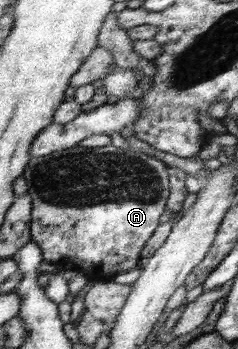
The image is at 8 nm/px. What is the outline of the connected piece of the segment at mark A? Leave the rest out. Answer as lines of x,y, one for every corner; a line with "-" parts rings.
78,144
64,150
46,154
46,156
32,157
27,170
24,170
24,179
28,183
28,195
32,199
31,220
29,224
31,230
30,239
34,239
34,241
39,243
46,262
55,265
68,265
70,266
70,271
76,272
87,282
111,281
120,272
130,270
130,268
134,268
138,264
144,245
148,242
154,230
158,228
158,220
160,220
160,216
166,210
166,200
169,196
169,173
170,167
167,163
152,157
152,155
132,150
129,147
115,147
112,144
94,148

